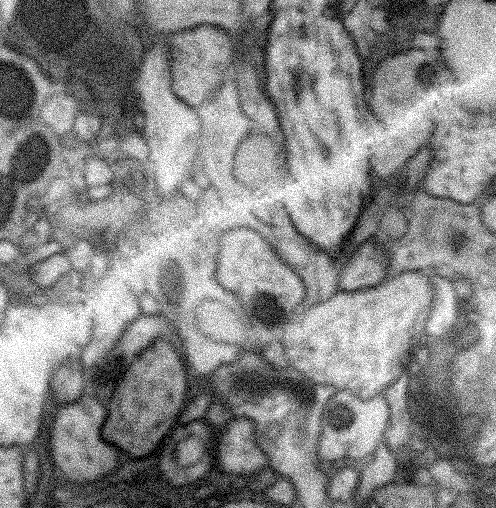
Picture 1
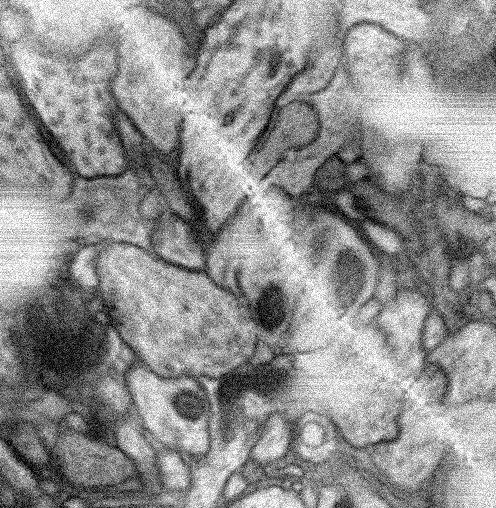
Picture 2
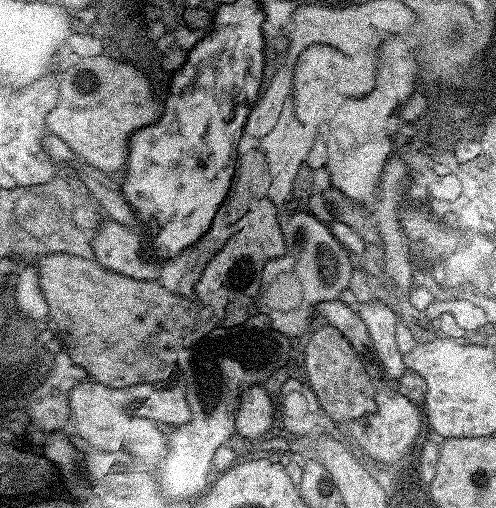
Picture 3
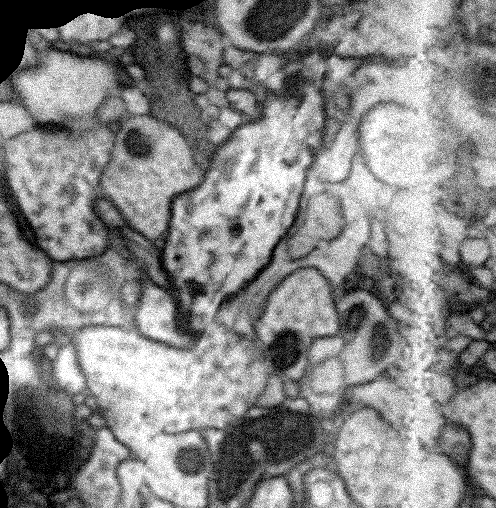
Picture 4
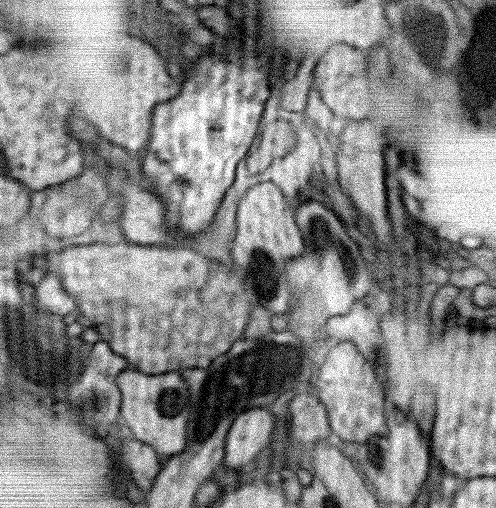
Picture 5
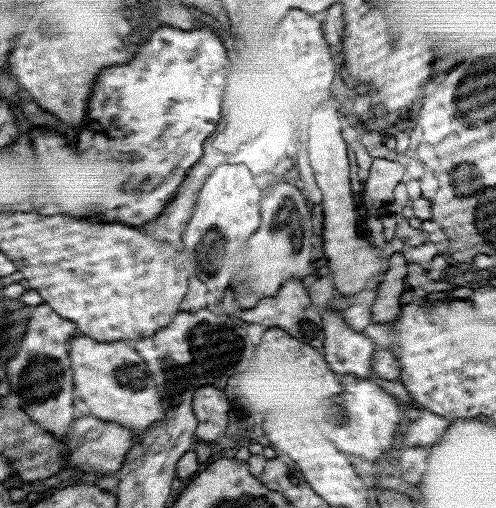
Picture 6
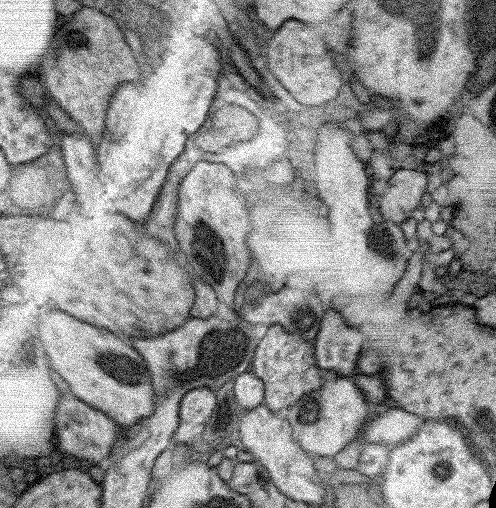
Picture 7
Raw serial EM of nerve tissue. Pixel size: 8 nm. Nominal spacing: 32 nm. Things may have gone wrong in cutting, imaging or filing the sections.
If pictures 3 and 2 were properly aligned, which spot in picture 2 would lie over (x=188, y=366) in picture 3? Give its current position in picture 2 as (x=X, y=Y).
(x=215, y=398)

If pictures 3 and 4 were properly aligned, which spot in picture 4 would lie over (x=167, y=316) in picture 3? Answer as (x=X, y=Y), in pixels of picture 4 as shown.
(x=225, y=357)

